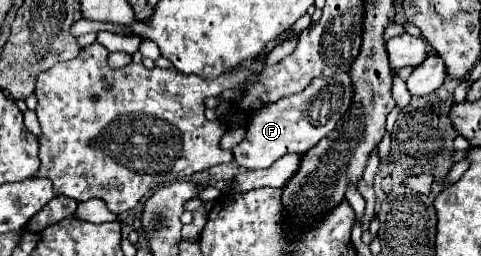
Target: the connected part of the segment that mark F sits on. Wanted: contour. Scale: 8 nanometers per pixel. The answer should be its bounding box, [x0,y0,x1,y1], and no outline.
[232,73,354,169]

